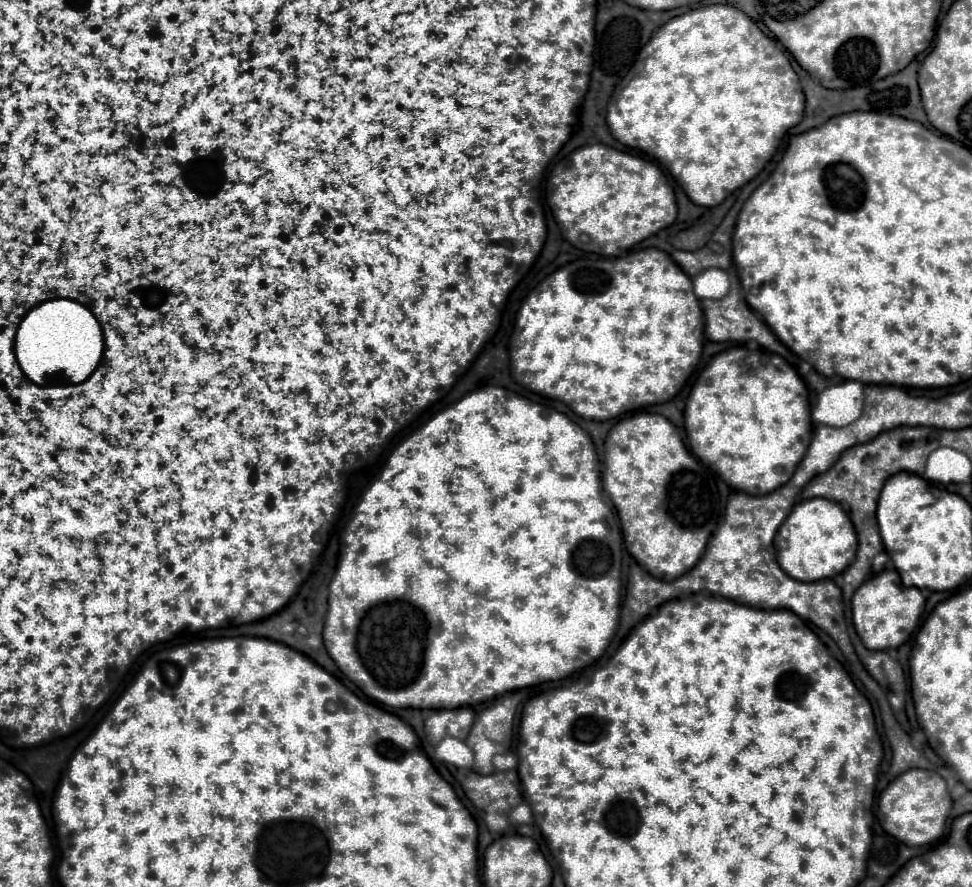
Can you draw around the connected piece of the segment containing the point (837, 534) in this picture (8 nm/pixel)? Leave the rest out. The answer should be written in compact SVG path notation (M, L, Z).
M814 497L796 505L774 537L778 565L798 581L832 579L854 561L856 547L858 539L850 517L836 501L824 497Z

